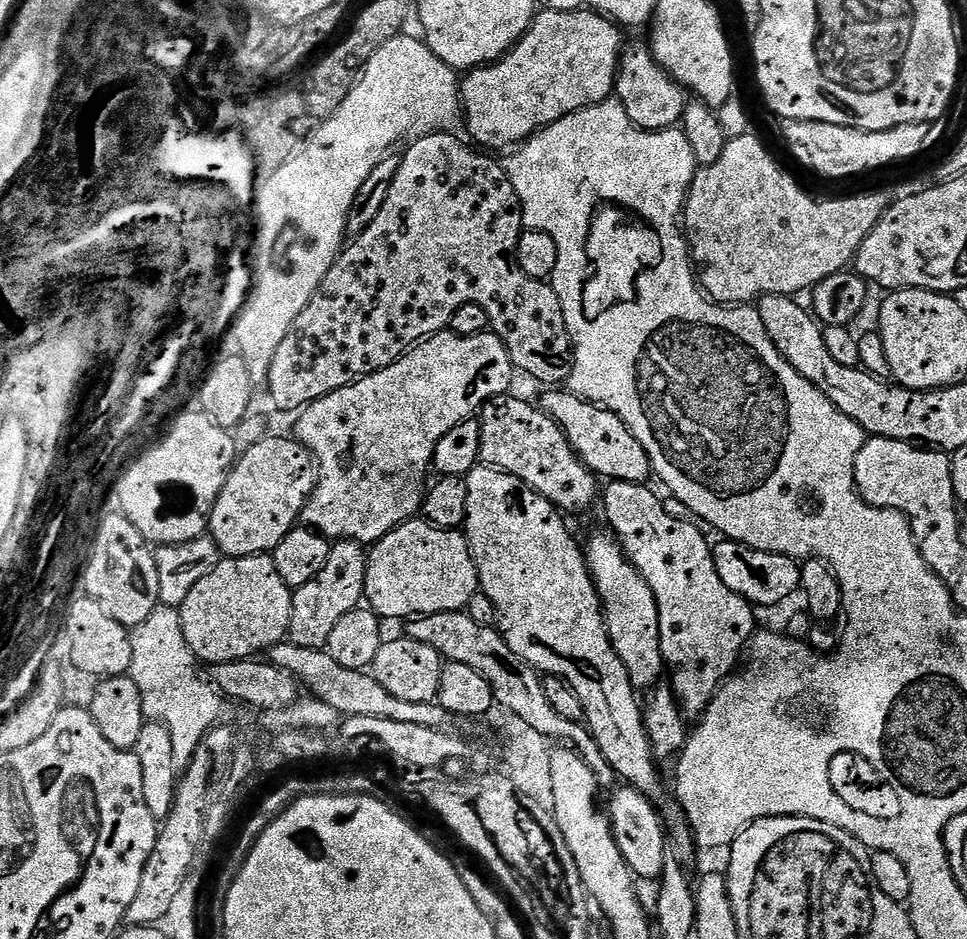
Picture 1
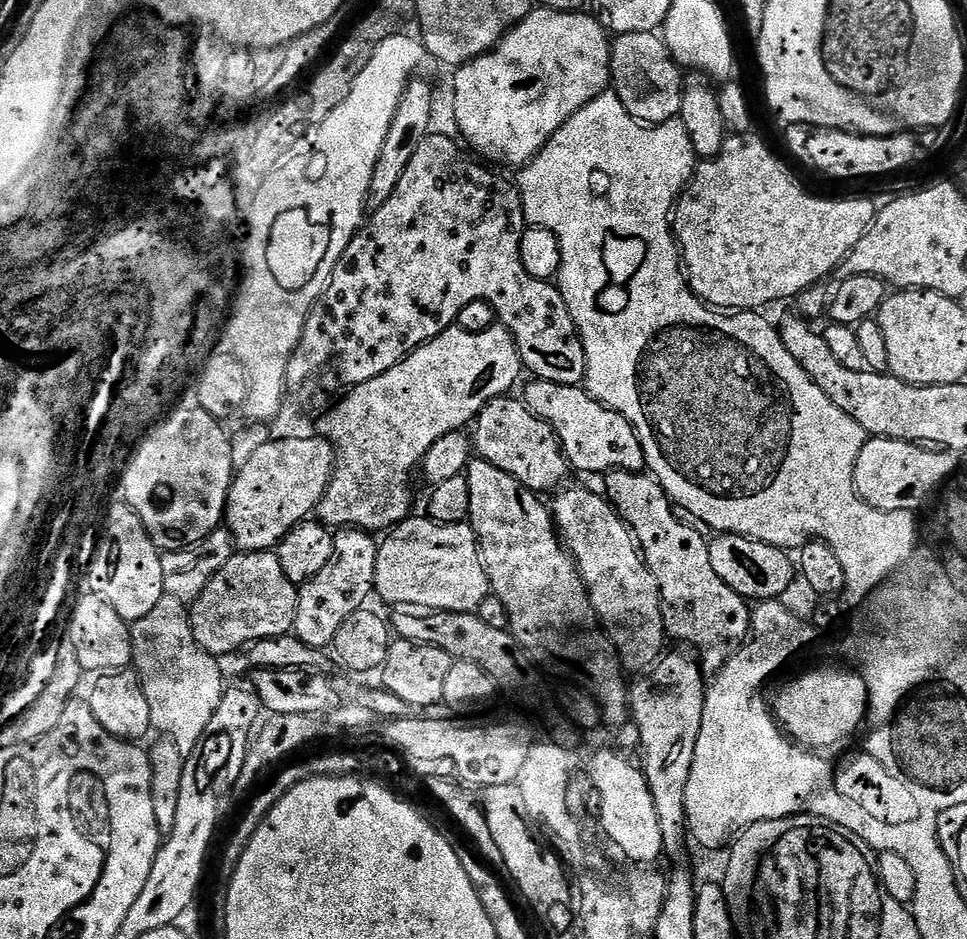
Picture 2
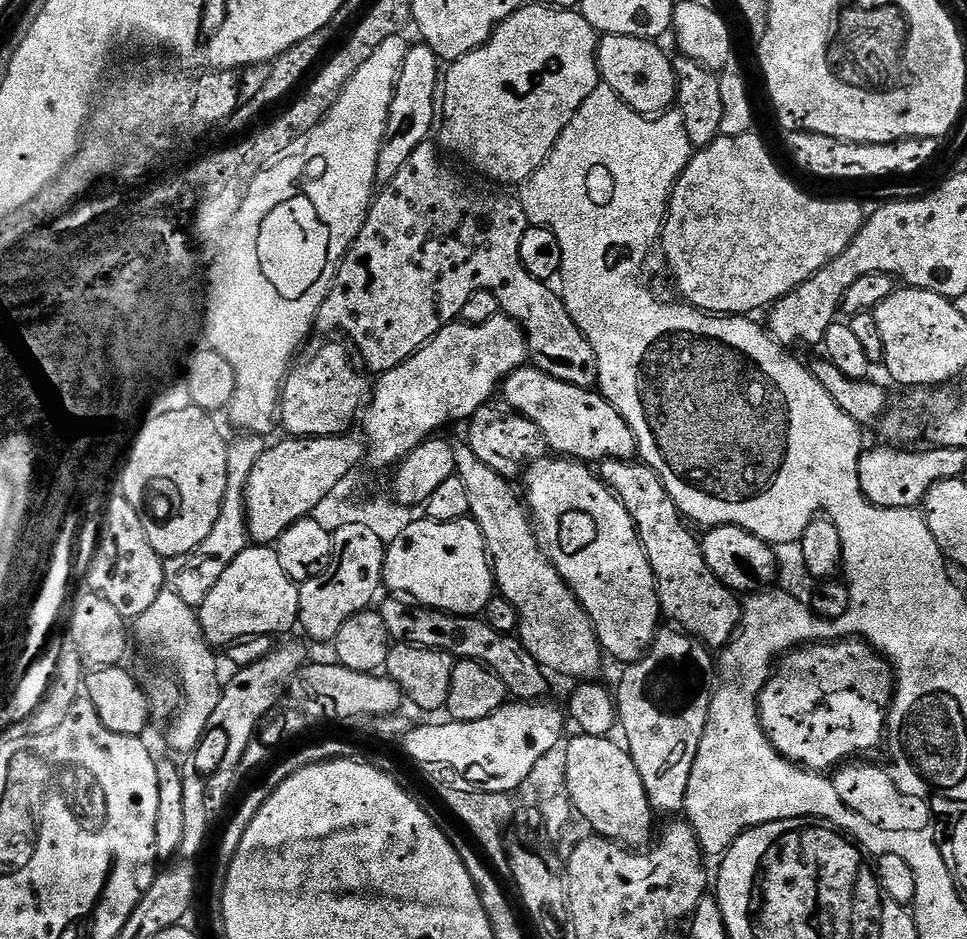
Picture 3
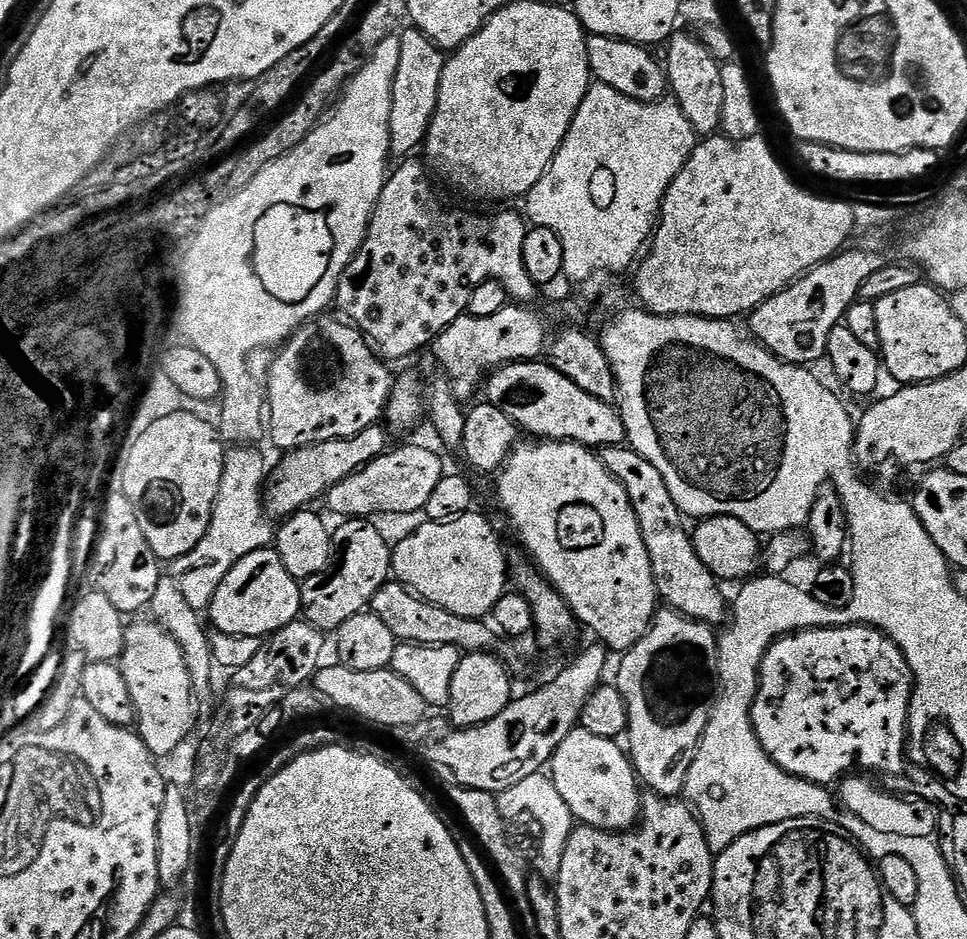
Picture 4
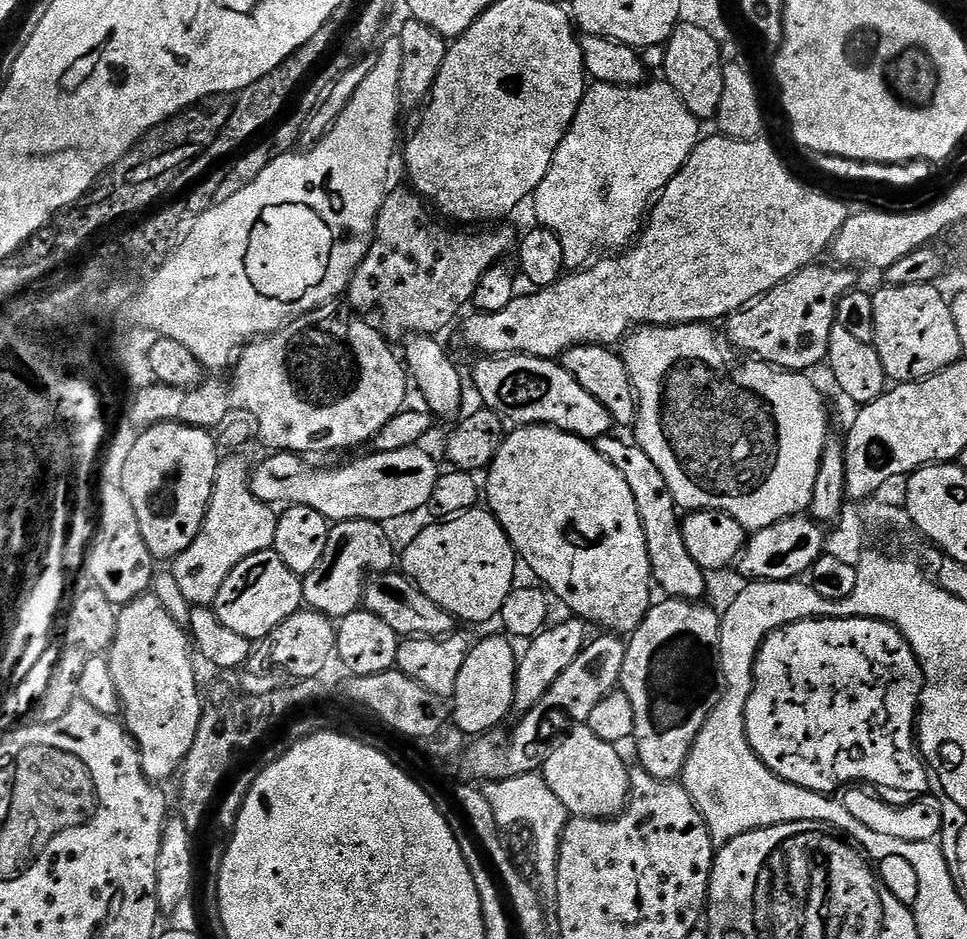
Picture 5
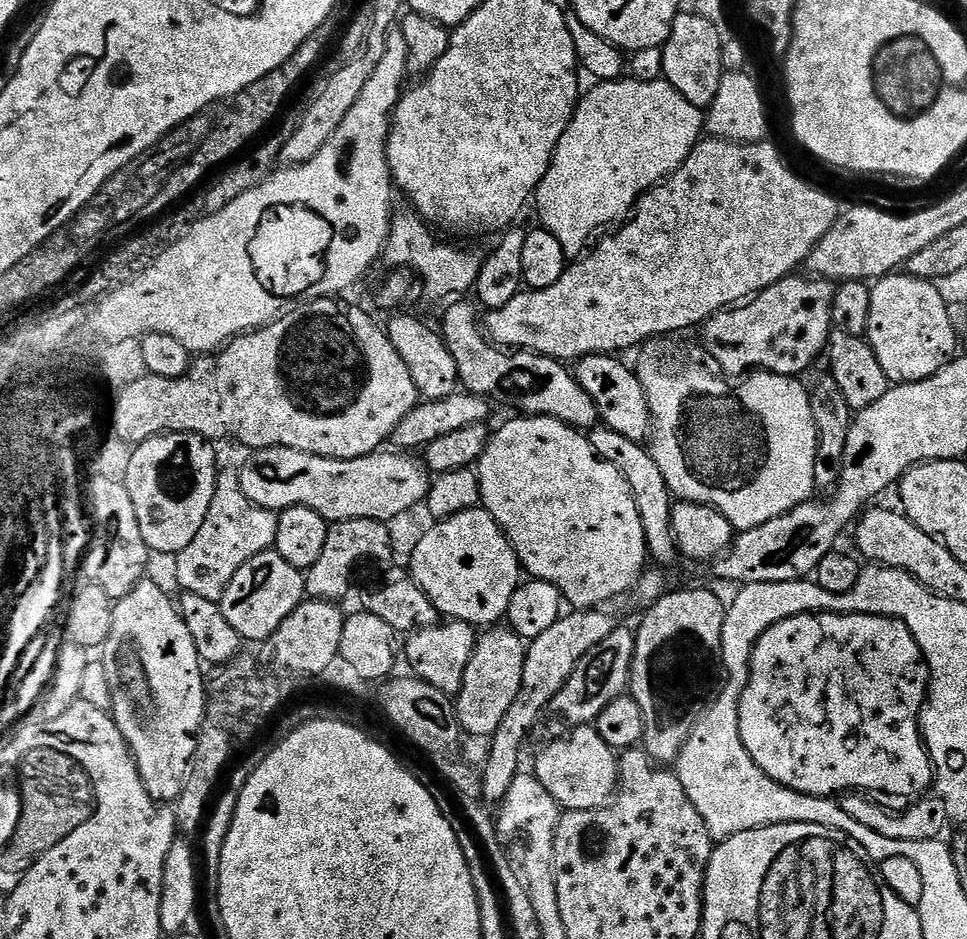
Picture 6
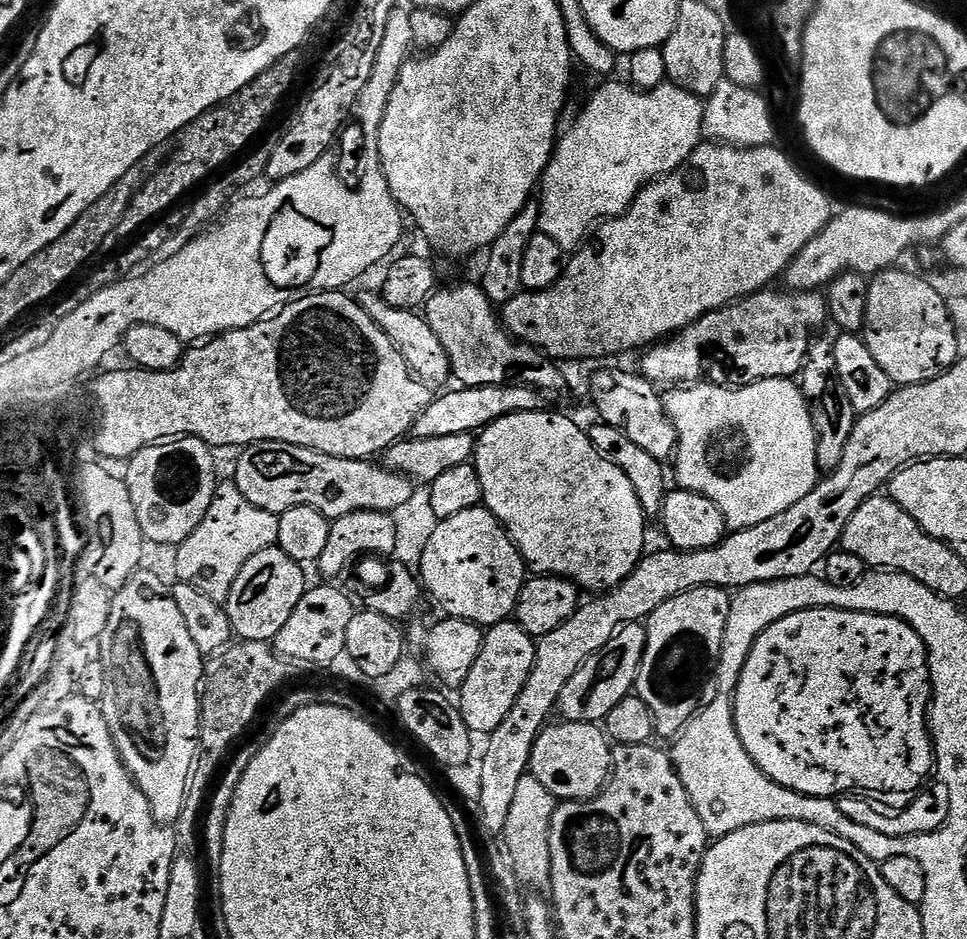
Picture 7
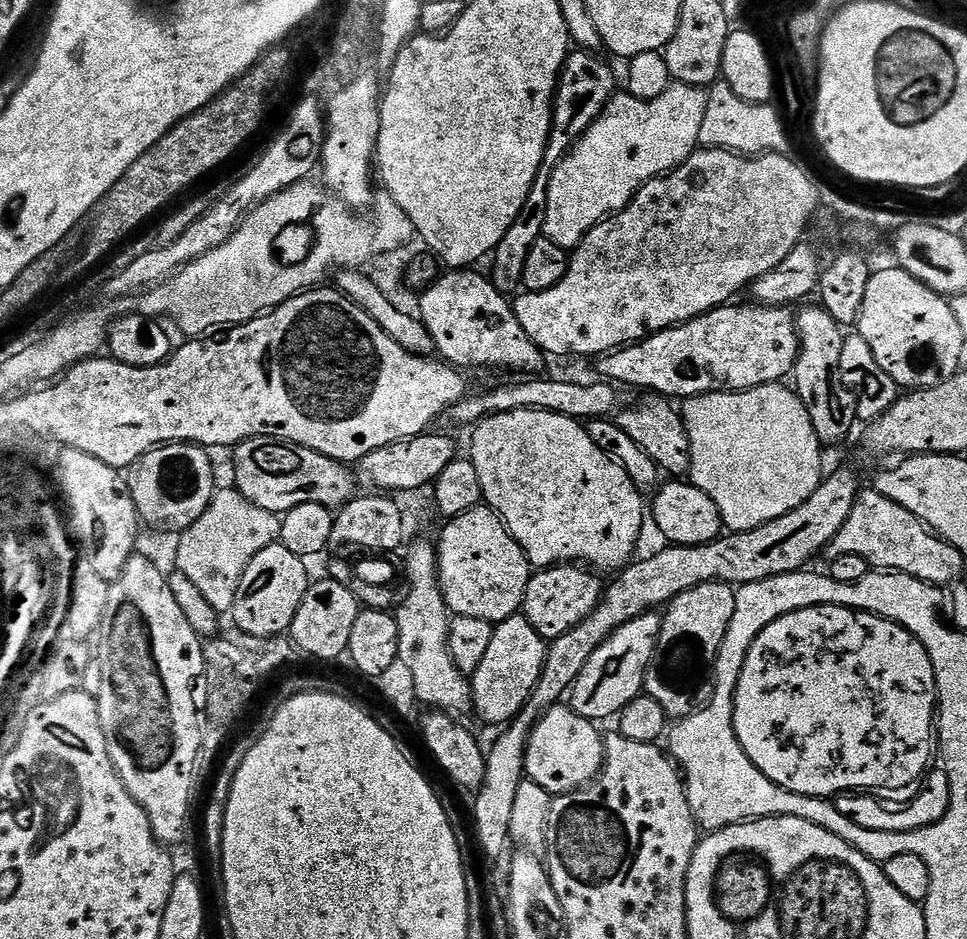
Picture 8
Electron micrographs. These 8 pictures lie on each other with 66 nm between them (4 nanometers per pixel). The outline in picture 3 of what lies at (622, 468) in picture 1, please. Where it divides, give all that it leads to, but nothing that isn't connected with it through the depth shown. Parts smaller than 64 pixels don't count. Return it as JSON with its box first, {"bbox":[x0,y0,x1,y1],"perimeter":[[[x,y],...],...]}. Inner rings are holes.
{"bbox":[502,366,637,462],"perimeter":[[[525,366],[504,379],[502,400],[509,408],[530,418],[530,422],[542,430],[549,449],[561,457],[581,462],[599,462],[632,460],[637,455],[634,430],[630,430],[626,418],[622,418],[622,414],[618,414],[618,410],[614,410],[612,403],[599,391],[579,388],[542,370]]]}

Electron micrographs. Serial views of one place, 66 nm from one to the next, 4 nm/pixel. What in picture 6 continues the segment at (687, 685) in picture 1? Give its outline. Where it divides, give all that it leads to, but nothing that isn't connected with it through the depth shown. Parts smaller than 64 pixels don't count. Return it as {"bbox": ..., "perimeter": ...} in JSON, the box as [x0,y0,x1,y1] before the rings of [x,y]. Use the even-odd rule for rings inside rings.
{"bbox":[587,426,678,564],"perimeter":[[[597,426],[587,433],[589,442],[603,460],[609,460],[616,469],[628,479],[630,490],[634,494],[634,502],[638,506],[638,514],[642,518],[642,530],[646,534],[648,554],[653,561],[660,564],[672,564],[678,560],[676,539],[672,533],[672,509],[674,497],[666,486],[666,478],[662,478],[662,470],[658,470],[658,462],[654,462],[651,451],[641,441],[631,440],[618,430],[610,430]]]}

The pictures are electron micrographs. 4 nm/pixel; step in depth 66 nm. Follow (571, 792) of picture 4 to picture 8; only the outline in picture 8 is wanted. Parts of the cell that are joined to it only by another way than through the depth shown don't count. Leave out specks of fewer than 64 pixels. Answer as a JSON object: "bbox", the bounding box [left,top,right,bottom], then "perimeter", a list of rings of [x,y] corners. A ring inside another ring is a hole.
{"bbox":[524,702,604,797],"perimeter":[[[561,702],[540,717],[528,735],[524,770],[527,779],[553,797],[577,792],[599,776],[604,766],[604,739],[593,721],[582,718],[567,703]]]}

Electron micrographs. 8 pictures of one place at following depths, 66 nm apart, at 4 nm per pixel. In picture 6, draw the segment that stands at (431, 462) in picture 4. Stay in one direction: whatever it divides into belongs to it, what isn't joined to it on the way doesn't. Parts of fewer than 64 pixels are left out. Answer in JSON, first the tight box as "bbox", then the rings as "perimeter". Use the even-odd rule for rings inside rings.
{"bbox":[239,448,430,522],"perimeter":[[[262,448],[251,453],[244,465],[239,465],[240,485],[254,502],[263,508],[283,510],[285,508],[309,508],[329,522],[338,520],[383,520],[392,522],[395,516],[404,516],[428,499],[430,472],[415,455],[401,454],[396,450],[377,450],[368,456],[353,460],[331,460],[293,448]]]}

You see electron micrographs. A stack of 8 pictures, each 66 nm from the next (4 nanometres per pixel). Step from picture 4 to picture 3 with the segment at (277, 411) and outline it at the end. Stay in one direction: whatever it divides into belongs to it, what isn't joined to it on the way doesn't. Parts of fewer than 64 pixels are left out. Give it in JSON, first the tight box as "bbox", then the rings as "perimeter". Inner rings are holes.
{"bbox":[278,344,370,437],"perimeter":[[[324,344],[309,358],[308,364],[297,363],[289,371],[280,393],[278,417],[289,437],[342,436],[351,429],[348,427],[352,419],[361,415],[370,396],[370,380],[368,384],[369,377],[352,365],[353,353],[345,348],[340,344]]]}

